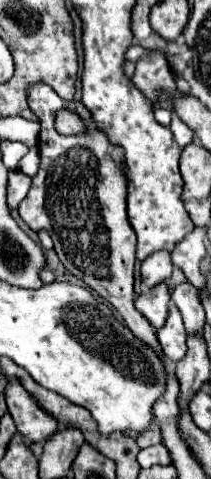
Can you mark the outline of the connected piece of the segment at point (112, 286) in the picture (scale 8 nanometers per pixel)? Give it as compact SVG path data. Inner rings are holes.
M35 82L27 88L27 102L31 112L39 118L41 122L41 132L39 132L39 172L33 176L31 190L27 198L19 204L19 216L21 220L33 230L47 230L49 236L53 238L55 252L63 266L77 278L81 278L85 284L89 284L101 298L105 298L123 318L127 328L139 338L145 340L145 344L159 354L159 358L165 362L163 352L159 352L159 340L155 340L155 328L151 322L137 312L133 306L135 292L133 292L133 266L135 266L135 232L127 220L127 168L123 168L123 148L111 144L103 132L95 128L95 120L91 120L91 112L87 112L87 106L77 100L63 100L49 84ZM55 108L73 108L79 112L79 116L87 122L87 134L79 136L61 136L53 128L53 118L55 118Z

